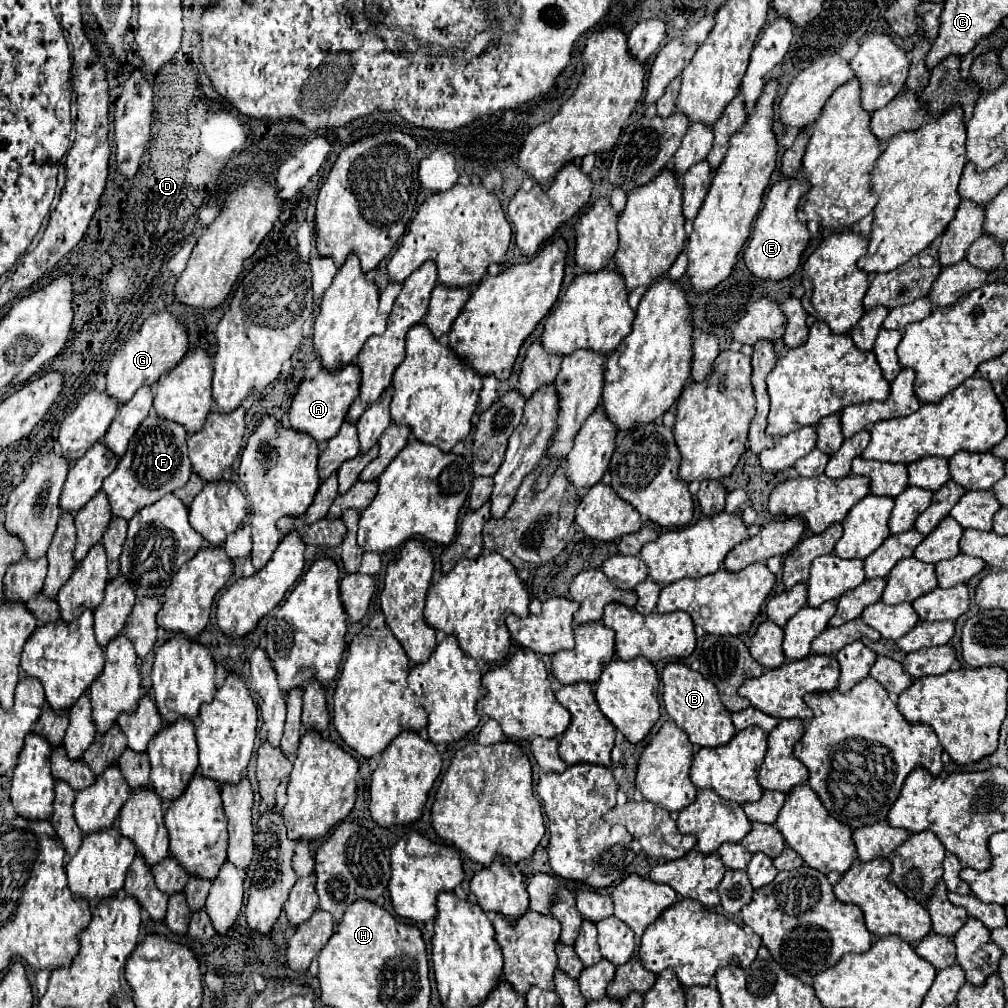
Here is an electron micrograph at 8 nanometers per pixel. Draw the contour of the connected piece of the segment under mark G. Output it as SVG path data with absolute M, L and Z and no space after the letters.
M156 309L140 327L140 331L126 341L120 353L114 355L108 373L106 373L106 391L112 393L112 397L118 399L118 403L126 403L136 389L142 385L152 385L160 379L170 367L174 367L188 351L188 329L176 315L172 315L168 309Z

